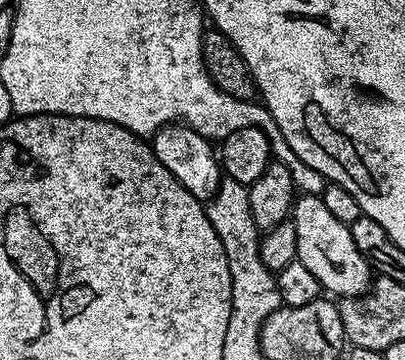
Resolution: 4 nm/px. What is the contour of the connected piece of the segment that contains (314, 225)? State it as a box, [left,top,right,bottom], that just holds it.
[289,194,373,297]

